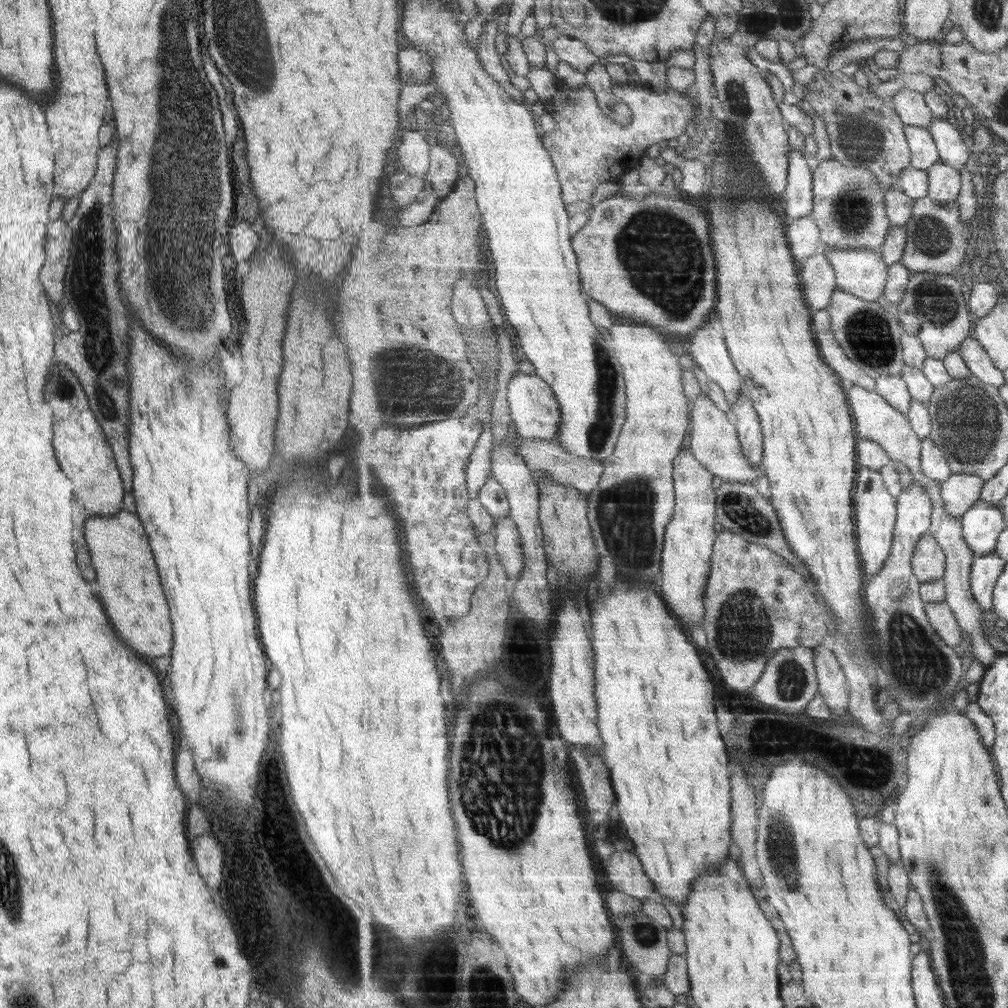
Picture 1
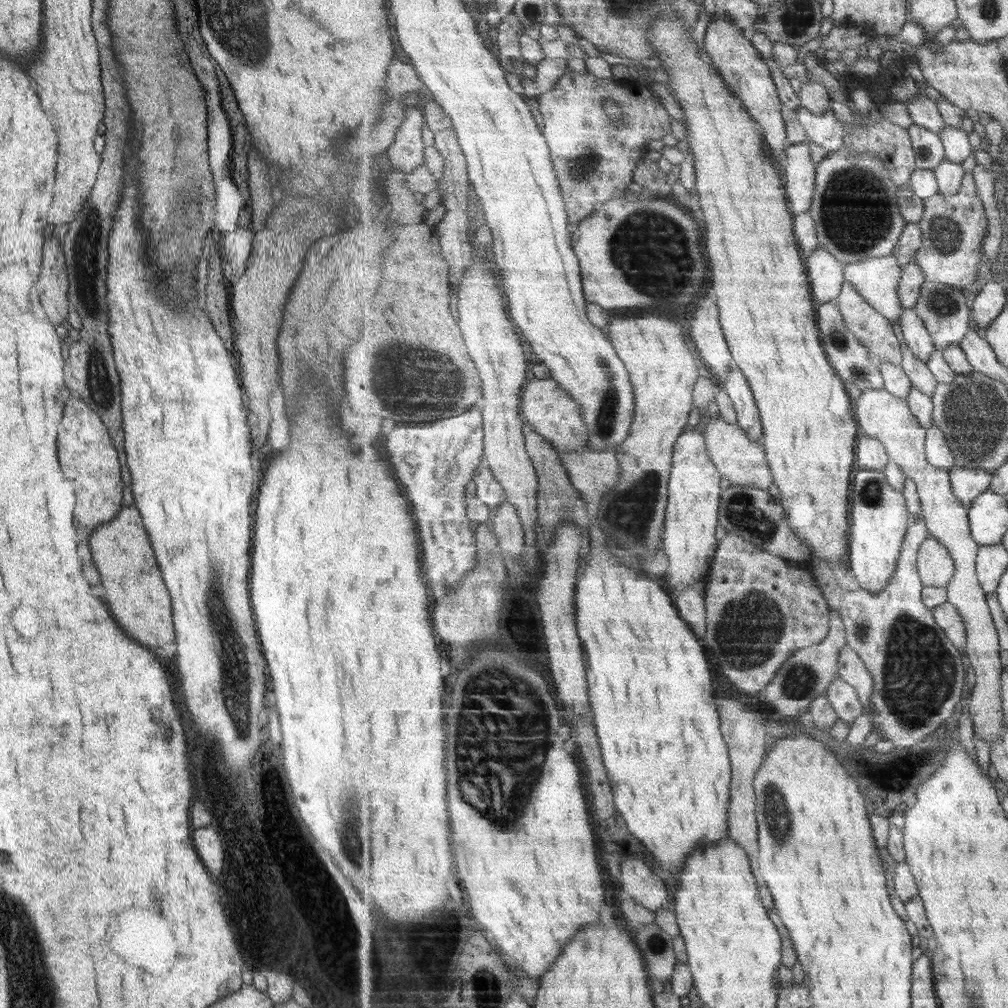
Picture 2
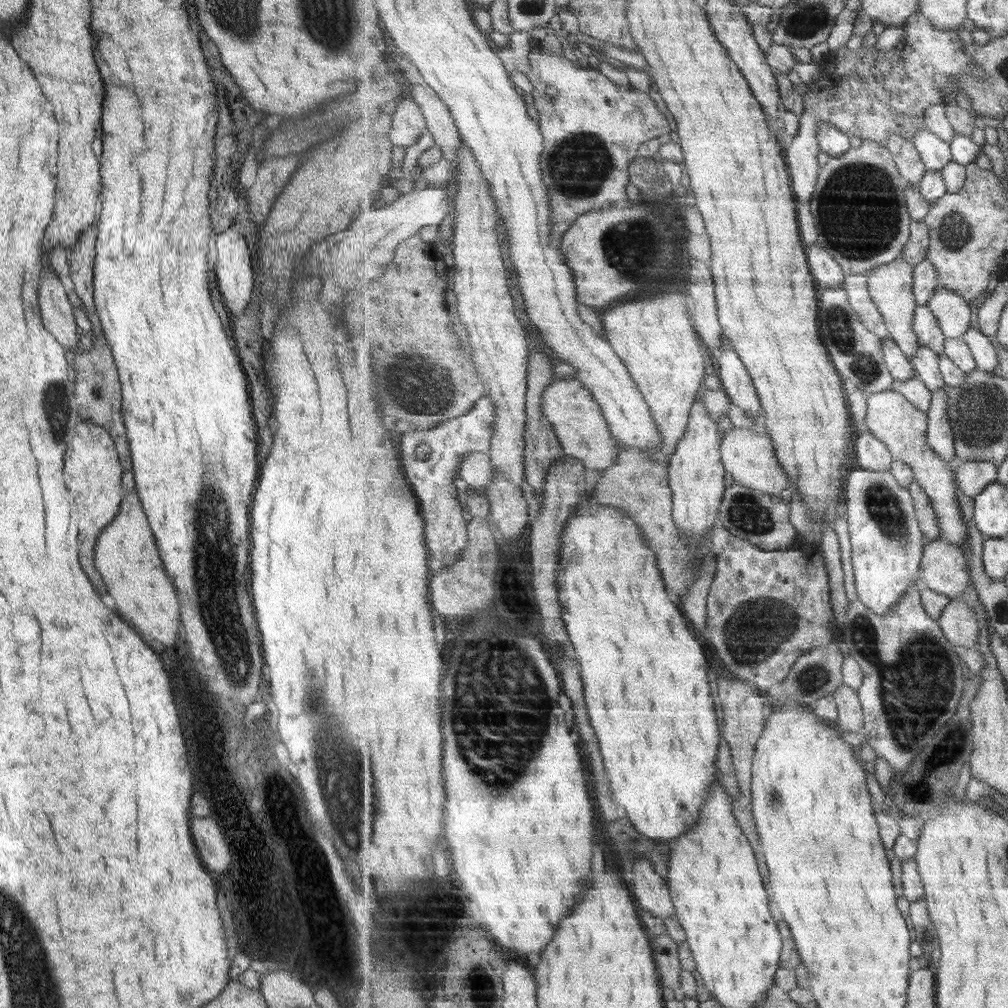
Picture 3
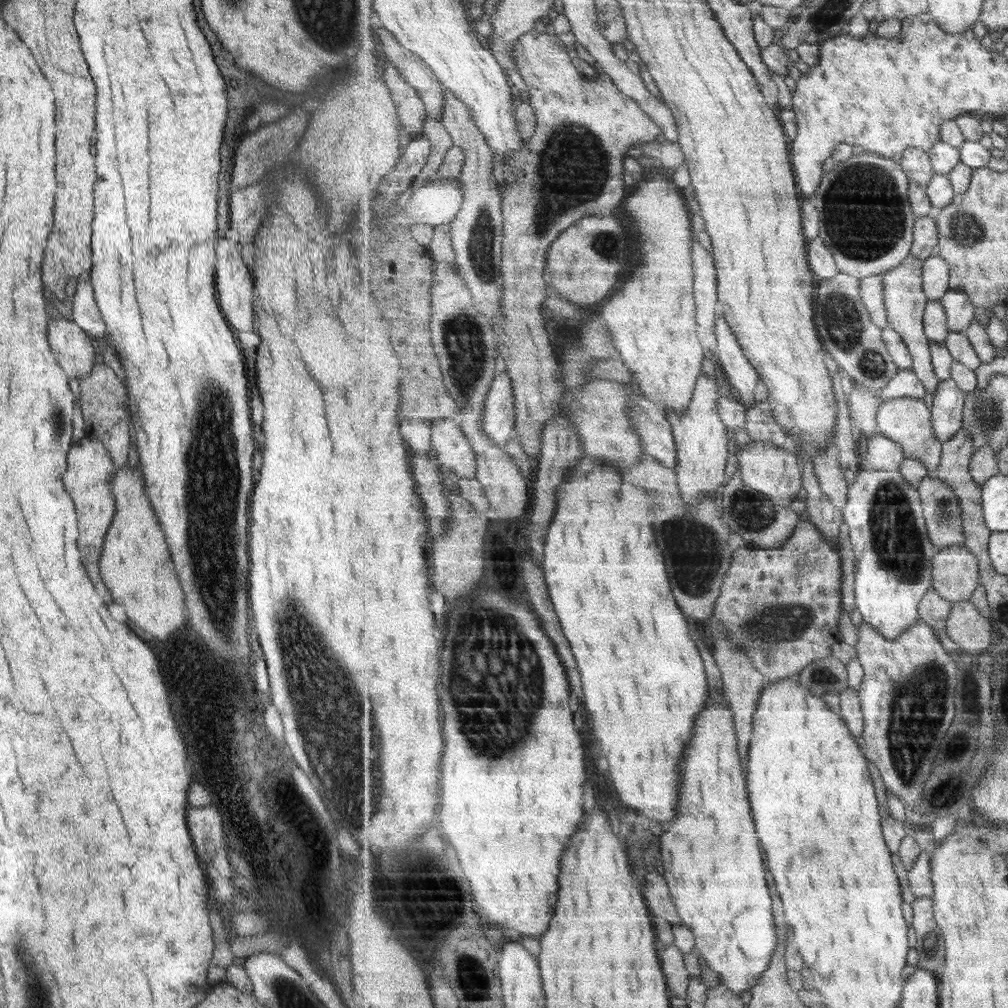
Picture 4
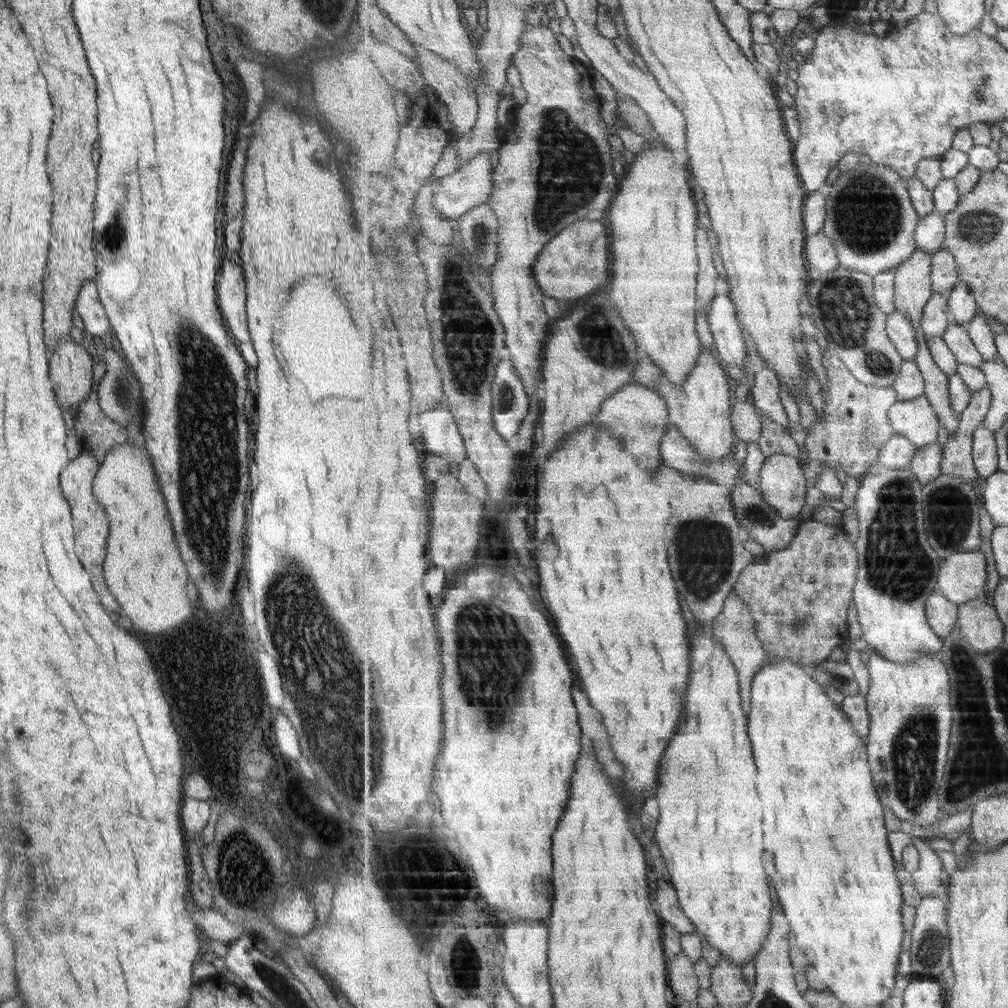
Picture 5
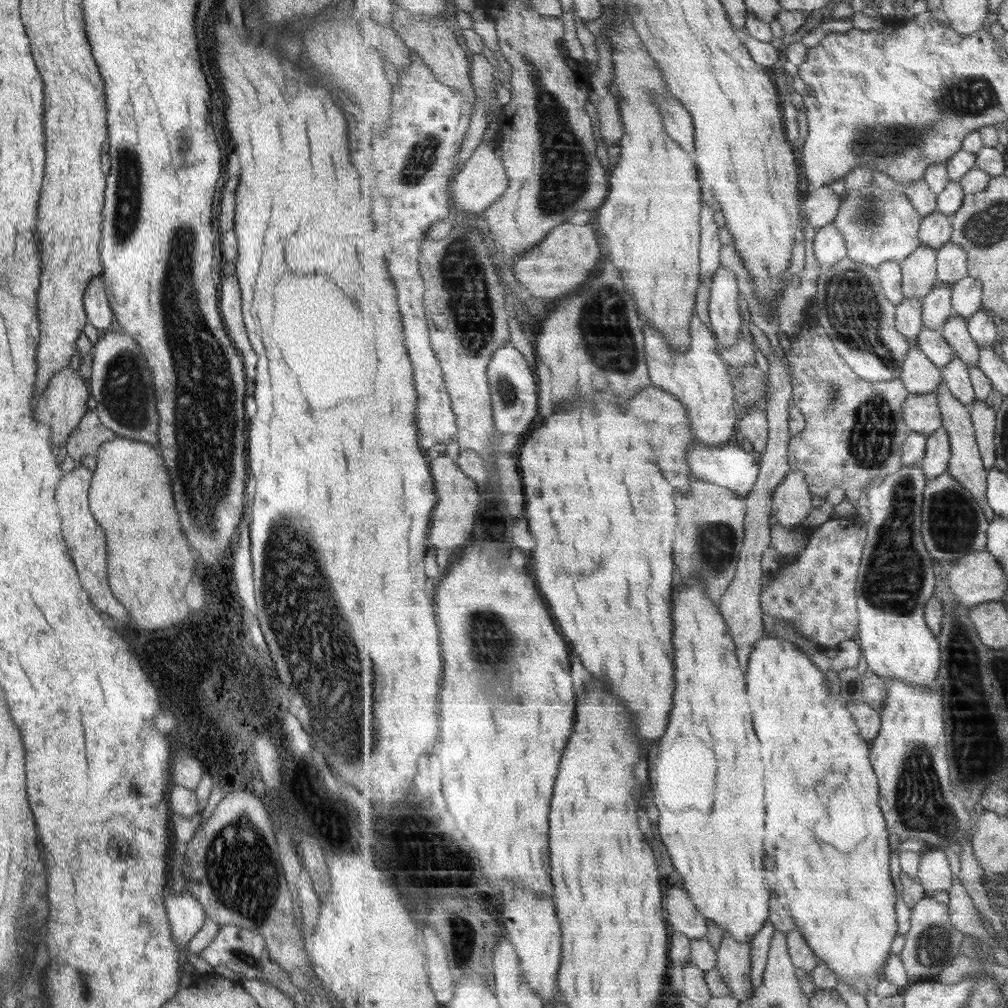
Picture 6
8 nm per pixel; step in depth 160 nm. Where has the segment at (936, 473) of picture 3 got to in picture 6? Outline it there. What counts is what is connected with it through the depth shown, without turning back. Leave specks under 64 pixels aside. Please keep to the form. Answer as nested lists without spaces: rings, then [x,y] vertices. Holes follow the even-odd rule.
[[[910,393],[904,404],[904,417],[913,432],[927,438],[944,427],[937,393]]]

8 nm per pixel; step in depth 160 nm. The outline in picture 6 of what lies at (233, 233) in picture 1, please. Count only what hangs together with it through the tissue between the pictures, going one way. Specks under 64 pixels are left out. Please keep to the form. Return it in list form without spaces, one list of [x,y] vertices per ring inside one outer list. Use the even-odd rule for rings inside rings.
[[[221,276],[221,288],[218,290],[218,310],[222,318],[227,336],[231,339],[232,345],[238,352],[243,363],[245,378],[253,380],[255,376],[255,354],[249,346],[246,331],[242,322],[240,308],[241,296],[239,285],[235,276]]]

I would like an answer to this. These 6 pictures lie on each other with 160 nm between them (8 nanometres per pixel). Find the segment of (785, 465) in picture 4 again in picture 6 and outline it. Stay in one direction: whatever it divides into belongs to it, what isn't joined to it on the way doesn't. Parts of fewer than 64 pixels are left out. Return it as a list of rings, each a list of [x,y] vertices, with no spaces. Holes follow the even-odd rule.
[[[802,470],[789,471],[773,495],[773,512],[785,528],[801,524],[813,510],[813,494]]]

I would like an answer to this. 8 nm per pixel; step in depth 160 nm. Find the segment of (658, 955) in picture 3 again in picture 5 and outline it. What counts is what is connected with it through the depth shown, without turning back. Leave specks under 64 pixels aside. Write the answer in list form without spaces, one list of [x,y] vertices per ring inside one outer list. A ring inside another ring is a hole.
[[[682,952],[669,961],[669,966],[673,995],[682,997],[686,1003],[696,1000],[700,984],[691,958]]]

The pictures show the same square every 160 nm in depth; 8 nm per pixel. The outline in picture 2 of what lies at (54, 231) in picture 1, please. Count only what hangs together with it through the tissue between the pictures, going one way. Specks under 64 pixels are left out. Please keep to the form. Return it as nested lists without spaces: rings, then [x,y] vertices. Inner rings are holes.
[[[53,235],[45,239],[42,246],[36,289],[41,309],[51,325],[65,326],[70,307],[67,299],[68,274],[61,247]]]

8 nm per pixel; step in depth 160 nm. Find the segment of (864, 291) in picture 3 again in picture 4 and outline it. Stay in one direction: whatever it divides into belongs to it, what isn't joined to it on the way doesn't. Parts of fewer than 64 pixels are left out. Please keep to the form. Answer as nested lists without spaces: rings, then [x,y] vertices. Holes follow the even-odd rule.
[[[873,275],[861,278],[862,282],[862,299],[871,314],[871,320],[875,326],[885,330],[889,326],[887,308],[885,306],[884,292],[884,275]]]

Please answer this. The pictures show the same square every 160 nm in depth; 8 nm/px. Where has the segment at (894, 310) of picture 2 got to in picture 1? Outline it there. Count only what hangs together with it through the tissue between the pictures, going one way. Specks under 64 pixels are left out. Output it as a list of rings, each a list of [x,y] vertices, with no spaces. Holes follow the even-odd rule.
[[[823,246],[838,274],[838,288],[857,295],[867,302],[877,302],[884,297],[888,281],[886,260],[881,253],[865,249],[841,250]]]

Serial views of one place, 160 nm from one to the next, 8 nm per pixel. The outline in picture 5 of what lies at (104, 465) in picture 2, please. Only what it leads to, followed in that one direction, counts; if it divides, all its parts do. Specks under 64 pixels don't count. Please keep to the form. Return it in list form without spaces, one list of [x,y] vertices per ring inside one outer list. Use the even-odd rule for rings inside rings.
[[[79,453],[74,459],[71,459],[67,466],[60,472],[58,479],[60,480],[61,494],[68,501],[70,508],[74,548],[78,561],[83,567],[83,571],[89,574],[89,580],[93,584],[93,590],[99,596],[99,602],[105,610],[117,612],[119,606],[113,600],[113,596],[107,592],[105,582],[103,582],[103,556],[105,556],[105,538],[107,536],[108,520],[104,513],[103,507],[93,498],[92,480],[96,475],[96,470],[100,465],[89,453]]]

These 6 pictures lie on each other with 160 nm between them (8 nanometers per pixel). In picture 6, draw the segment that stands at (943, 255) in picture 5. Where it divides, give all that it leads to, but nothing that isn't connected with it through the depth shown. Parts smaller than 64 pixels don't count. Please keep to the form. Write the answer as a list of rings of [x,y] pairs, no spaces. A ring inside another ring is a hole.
[[[949,241],[938,250],[938,277],[940,282],[953,286],[970,273],[967,251],[959,243]]]

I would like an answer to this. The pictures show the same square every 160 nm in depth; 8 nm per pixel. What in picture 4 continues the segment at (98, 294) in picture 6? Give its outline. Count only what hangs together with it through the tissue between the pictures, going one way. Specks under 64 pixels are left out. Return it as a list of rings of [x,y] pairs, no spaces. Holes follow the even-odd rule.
[[[87,273],[87,278],[78,276],[75,295],[70,306],[71,320],[83,333],[90,335],[91,338],[103,337],[106,334],[105,324],[93,298],[90,273]]]

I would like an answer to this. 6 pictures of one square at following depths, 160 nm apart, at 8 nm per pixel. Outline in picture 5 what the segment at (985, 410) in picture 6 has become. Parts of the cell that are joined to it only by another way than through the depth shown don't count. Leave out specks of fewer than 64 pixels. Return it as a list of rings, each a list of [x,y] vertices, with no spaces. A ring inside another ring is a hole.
[[[983,423],[978,428],[973,444],[974,463],[980,476],[986,480],[999,471],[998,445],[994,434]]]

